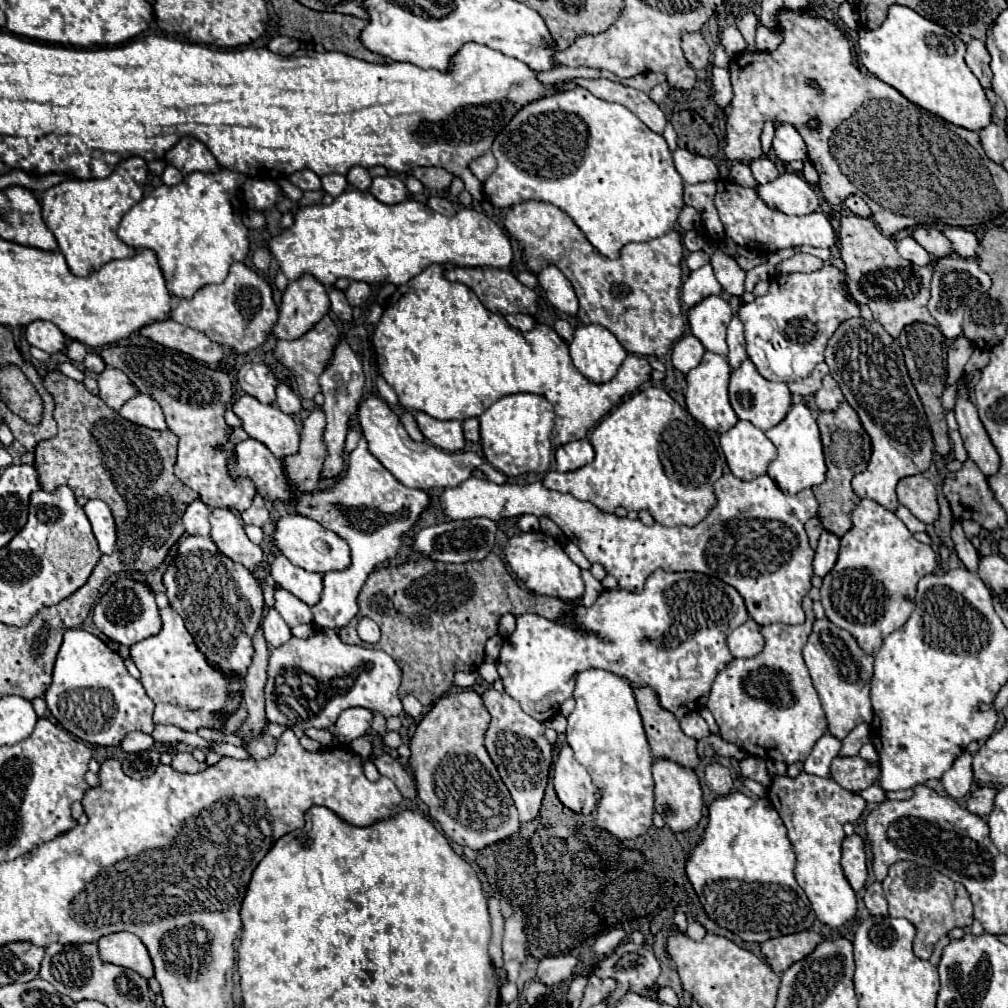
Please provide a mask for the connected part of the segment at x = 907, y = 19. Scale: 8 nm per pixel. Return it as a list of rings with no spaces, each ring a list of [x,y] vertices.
[[[890,5],[886,21],[878,29],[860,29],[858,35],[860,35],[860,41],[858,41],[860,61],[868,69],[868,73],[876,75],[884,83],[898,89],[908,101],[920,105],[922,109],[926,109],[954,125],[960,125],[964,129],[978,131],[990,123],[990,119],[992,119],[990,101],[986,99],[984,89],[982,89],[980,81],[976,79],[976,75],[964,63],[966,45],[958,37],[954,37],[954,33],[950,33],[946,27],[940,27],[940,25],[920,17],[916,11],[912,11],[904,5]]]

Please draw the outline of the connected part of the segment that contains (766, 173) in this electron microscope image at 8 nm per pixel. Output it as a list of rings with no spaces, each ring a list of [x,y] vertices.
[[[766,157],[754,159],[754,161],[750,163],[750,169],[752,169],[754,179],[756,179],[760,185],[770,183],[770,181],[774,181],[774,179],[780,175],[778,169],[776,169],[776,165],[774,165],[770,159],[766,159]]]

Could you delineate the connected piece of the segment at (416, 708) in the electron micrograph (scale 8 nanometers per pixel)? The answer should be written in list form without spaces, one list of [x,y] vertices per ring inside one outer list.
[[[412,695],[404,697],[404,699],[402,699],[402,705],[404,705],[404,713],[410,715],[410,717],[418,717],[418,715],[422,713],[422,705],[420,705],[420,701],[418,701],[416,697],[412,697]]]

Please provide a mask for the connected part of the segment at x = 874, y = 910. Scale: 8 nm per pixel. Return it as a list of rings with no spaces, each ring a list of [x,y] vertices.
[[[874,881],[866,887],[864,903],[866,903],[866,907],[872,915],[888,915],[888,903],[886,903],[886,897],[882,893],[882,883],[880,881]]]

